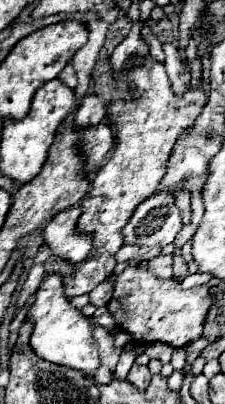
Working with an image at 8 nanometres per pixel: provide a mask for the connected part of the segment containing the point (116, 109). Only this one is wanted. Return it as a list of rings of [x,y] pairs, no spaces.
[[[131,30],[129,36],[113,50],[109,64],[113,84],[107,104],[107,122],[117,130],[117,146],[111,160],[97,172],[89,192],[79,202],[83,214],[77,222],[77,230],[93,232],[93,248],[81,264],[75,264],[73,278],[65,280],[67,298],[91,292],[113,272],[117,264],[115,254],[123,246],[123,226],[131,218],[139,200],[145,200],[159,188],[159,182],[167,172],[167,160],[175,140],[193,124],[207,100],[203,78],[195,88],[187,86],[183,94],[173,92],[165,64],[151,56],[149,44],[143,40],[139,30]]]

